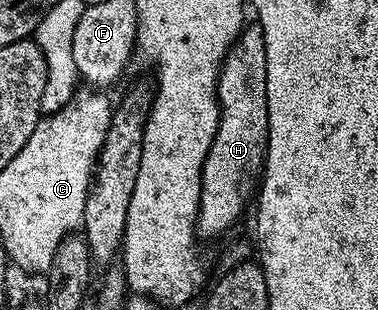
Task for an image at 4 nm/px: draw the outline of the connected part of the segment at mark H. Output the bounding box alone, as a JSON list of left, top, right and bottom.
[196,21,268,236]

